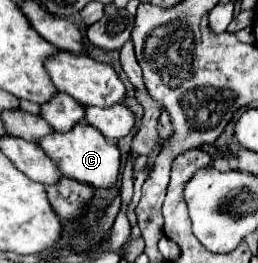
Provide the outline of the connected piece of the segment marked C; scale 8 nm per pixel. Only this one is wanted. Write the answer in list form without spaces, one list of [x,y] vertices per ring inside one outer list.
[[[76,124],[68,132],[48,134],[38,140],[38,146],[48,154],[48,158],[52,158],[52,162],[56,162],[58,170],[68,178],[86,182],[96,188],[110,188],[116,182],[120,170],[120,150],[112,140],[106,142],[106,138],[90,124]]]

